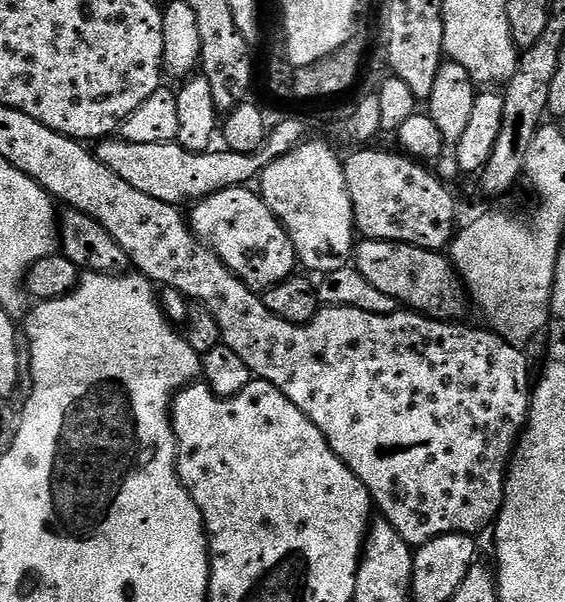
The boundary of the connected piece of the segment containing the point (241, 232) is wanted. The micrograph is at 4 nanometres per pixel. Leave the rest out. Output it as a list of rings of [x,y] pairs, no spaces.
[[[252,187],[219,190],[215,194],[196,201],[192,208],[193,213],[188,213],[187,219],[193,231],[201,240],[212,247],[217,257],[249,288],[254,290],[270,288],[298,271],[297,251],[289,237],[289,231],[281,225],[273,210],[267,207],[265,201]]]

